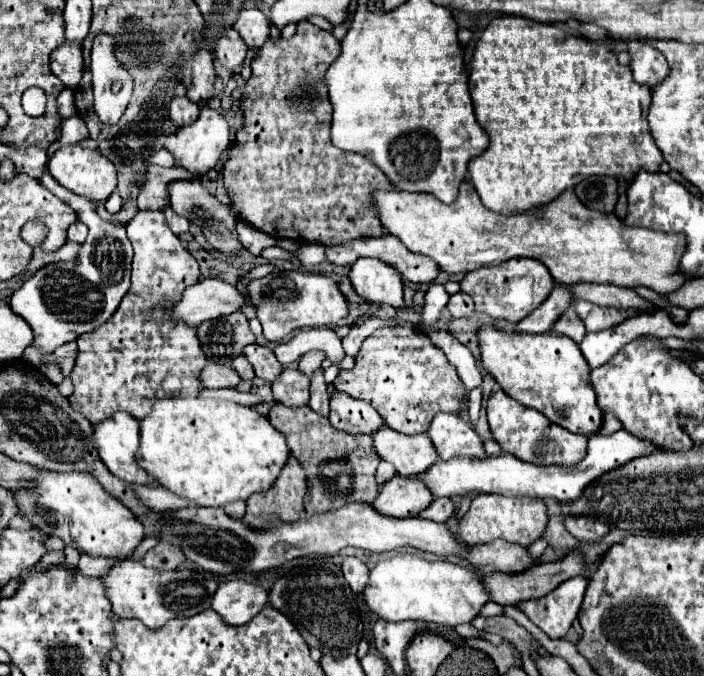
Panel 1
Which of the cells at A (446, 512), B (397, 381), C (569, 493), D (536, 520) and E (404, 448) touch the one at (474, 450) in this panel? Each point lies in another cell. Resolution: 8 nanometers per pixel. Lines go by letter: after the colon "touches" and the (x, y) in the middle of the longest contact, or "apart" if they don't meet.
A: apart
B: touches (439, 412)
C: touches (462, 457)
D: apart
E: touches (433, 445)

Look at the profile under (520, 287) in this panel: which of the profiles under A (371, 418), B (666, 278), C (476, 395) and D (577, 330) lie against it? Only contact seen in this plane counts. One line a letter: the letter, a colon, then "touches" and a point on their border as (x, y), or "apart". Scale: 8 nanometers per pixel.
A: apart
B: touches (518, 257)
C: apart
D: apart

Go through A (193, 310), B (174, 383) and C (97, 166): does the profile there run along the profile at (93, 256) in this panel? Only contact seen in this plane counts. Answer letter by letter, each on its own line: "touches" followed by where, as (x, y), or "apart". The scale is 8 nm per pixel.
A: apart
B: touches (122, 297)
C: touches (70, 190)

